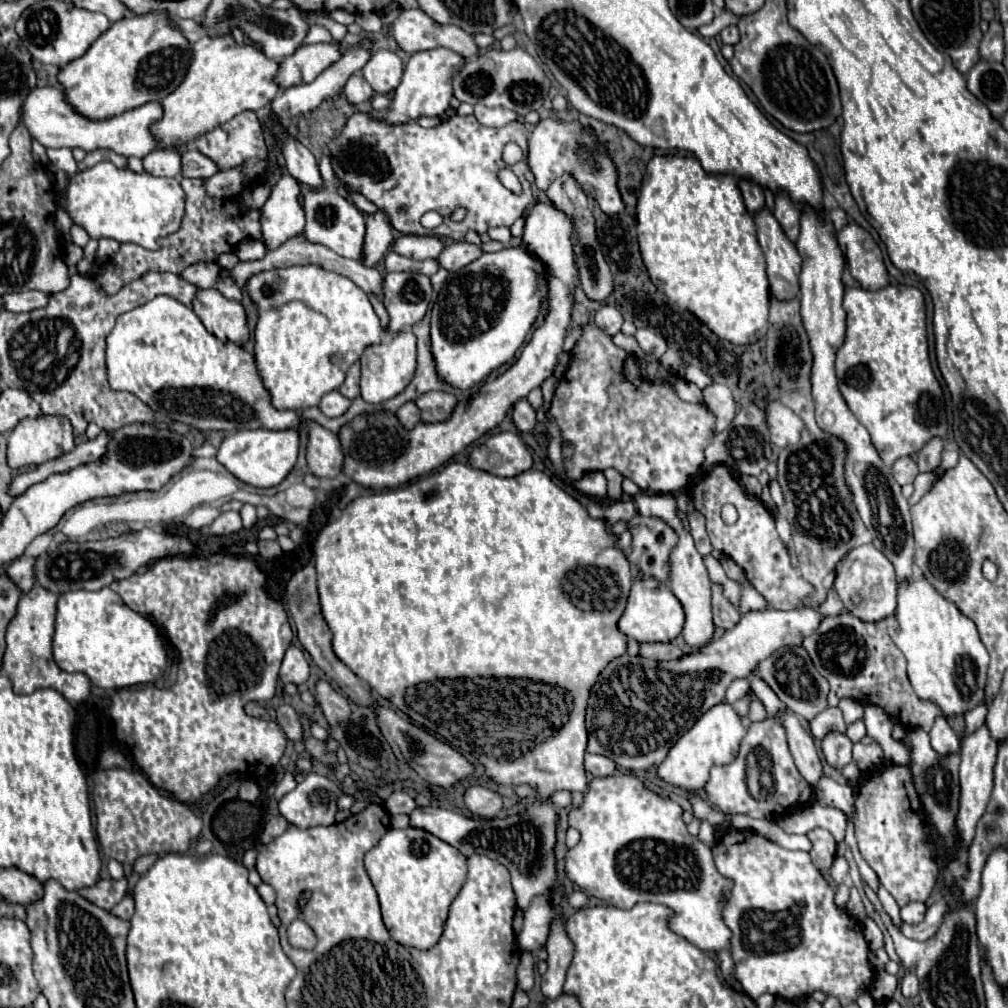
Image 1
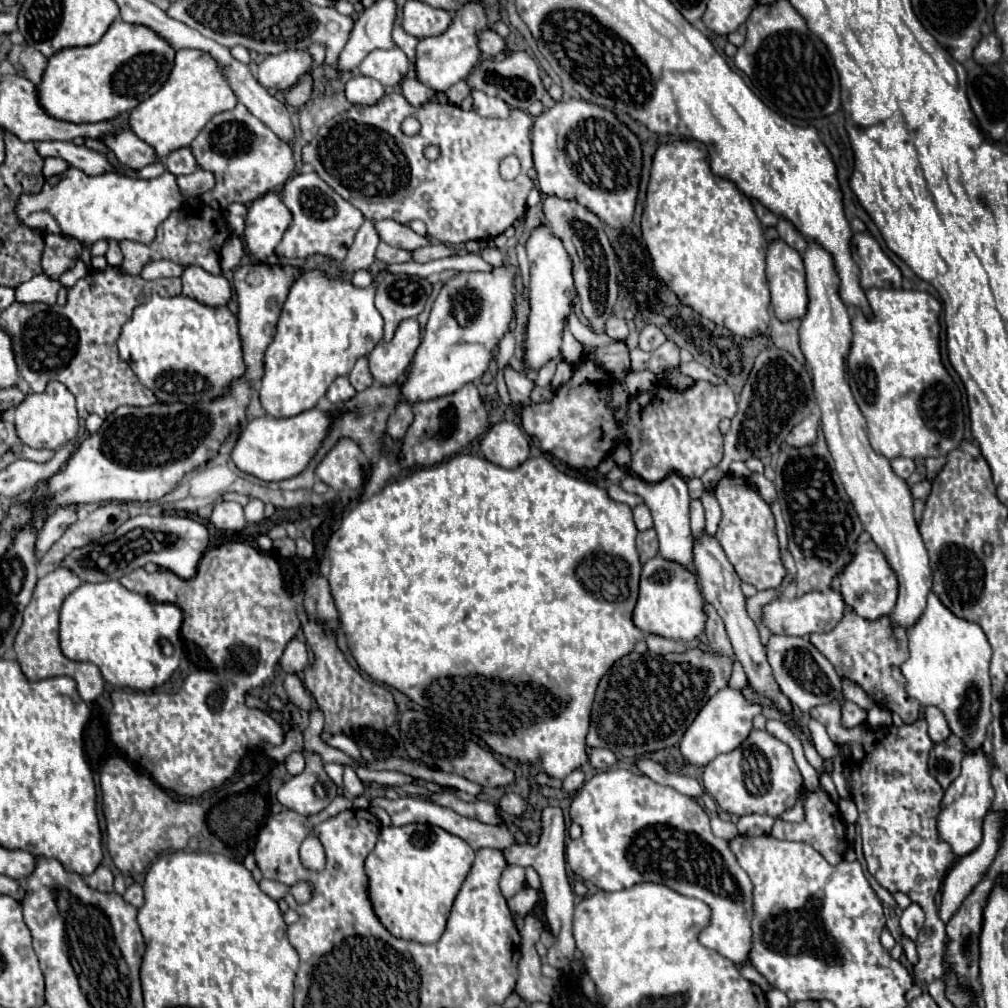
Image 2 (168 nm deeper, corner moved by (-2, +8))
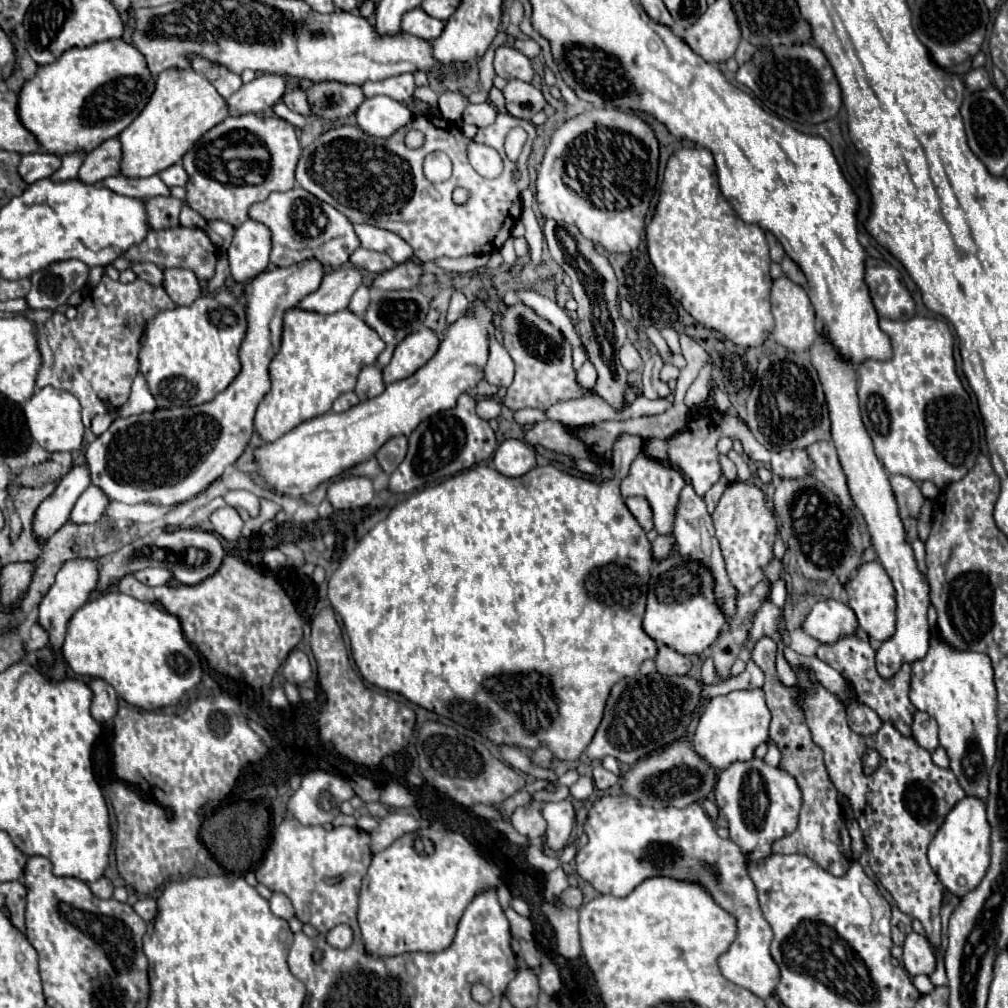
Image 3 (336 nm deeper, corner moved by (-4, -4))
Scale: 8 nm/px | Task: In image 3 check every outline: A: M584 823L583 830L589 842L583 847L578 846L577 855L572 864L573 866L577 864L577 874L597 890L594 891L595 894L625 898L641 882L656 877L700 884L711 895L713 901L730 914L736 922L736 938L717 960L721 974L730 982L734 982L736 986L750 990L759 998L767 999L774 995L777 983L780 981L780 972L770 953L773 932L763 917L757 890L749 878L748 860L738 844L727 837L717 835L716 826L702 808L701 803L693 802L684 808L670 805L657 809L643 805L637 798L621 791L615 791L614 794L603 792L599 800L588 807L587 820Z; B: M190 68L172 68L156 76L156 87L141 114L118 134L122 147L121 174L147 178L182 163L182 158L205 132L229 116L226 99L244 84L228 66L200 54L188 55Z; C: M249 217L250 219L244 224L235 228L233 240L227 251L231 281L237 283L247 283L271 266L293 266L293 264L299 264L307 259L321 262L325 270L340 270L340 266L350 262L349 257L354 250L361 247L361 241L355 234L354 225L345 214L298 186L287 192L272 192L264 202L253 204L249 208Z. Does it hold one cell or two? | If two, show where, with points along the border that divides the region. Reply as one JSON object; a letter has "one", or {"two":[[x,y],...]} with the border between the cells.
{"A":"one","B":{"two":[[190,68],[198,71],[225,99]]},"C":{"two":[[250,219],[260,221],[268,228],[272,242],[269,251],[271,265]]}}

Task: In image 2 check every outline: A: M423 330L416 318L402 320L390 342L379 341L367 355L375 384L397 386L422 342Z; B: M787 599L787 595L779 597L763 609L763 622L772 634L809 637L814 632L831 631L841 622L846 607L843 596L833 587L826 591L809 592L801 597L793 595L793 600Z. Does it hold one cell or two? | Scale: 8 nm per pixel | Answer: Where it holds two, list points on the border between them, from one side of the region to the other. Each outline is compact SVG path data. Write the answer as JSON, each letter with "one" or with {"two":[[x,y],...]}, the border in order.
{"A":"one","B":"one"}

